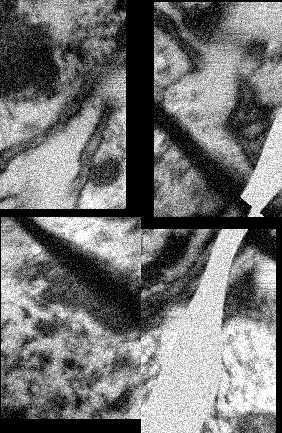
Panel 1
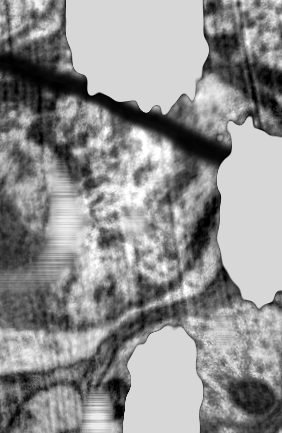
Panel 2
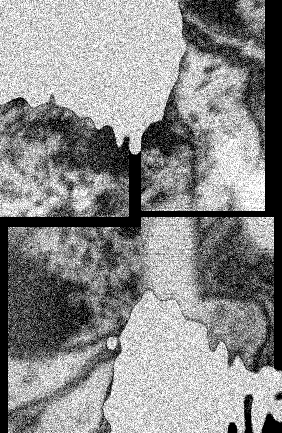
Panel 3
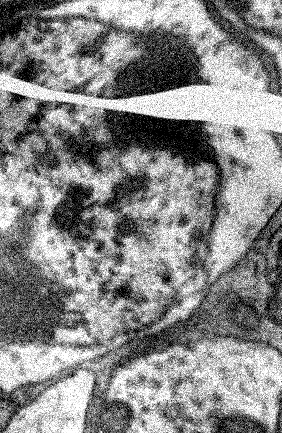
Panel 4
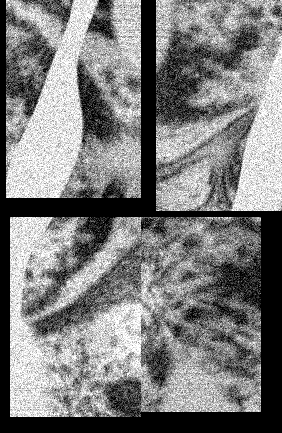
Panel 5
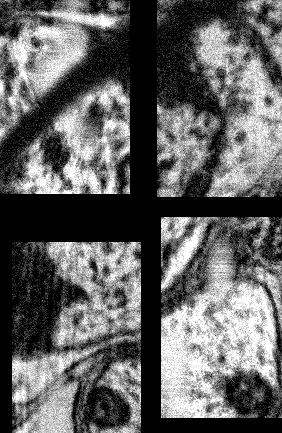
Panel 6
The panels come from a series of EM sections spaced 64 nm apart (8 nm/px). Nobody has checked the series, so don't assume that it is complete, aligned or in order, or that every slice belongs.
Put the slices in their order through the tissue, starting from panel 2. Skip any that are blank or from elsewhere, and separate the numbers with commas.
2, 5, 6, 4, 3, 1

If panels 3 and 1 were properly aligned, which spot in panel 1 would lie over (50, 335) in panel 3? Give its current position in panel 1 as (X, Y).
(20, 78)

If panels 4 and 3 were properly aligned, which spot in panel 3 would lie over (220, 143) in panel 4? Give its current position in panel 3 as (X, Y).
(198, 120)

